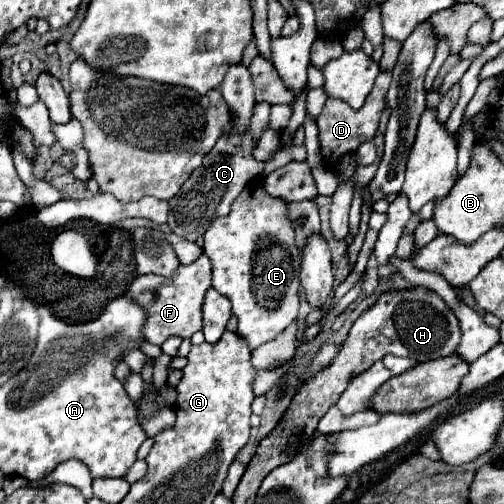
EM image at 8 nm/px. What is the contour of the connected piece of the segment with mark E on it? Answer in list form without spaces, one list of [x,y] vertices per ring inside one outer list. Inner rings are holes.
[[[248,185],[244,193],[232,203],[232,211],[226,217],[218,217],[208,233],[204,233],[204,253],[214,265],[214,289],[230,299],[232,313],[238,317],[236,333],[248,343],[250,351],[262,343],[272,341],[282,333],[298,315],[298,289],[300,289],[300,251],[292,241],[292,225],[284,213],[286,201],[270,197],[262,185]]]

